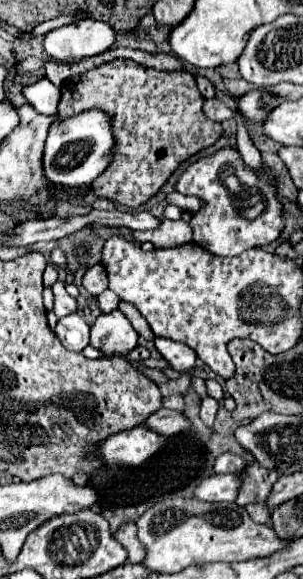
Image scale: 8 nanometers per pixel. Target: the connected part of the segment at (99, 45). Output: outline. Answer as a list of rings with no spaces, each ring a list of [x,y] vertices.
[[[83,19],[59,29],[51,29],[43,39],[43,49],[49,57],[81,59],[105,53],[115,41],[115,33],[107,23],[95,19]]]

